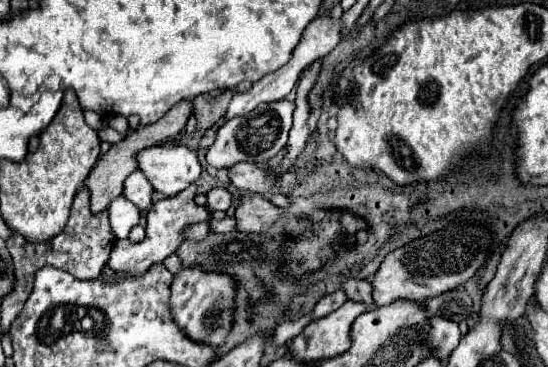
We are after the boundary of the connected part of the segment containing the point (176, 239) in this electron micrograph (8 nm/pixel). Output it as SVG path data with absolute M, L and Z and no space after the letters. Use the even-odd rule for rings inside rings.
M196 183L190 184L182 193L178 193L172 199L162 199L156 201L152 205L152 209L148 211L148 225L146 225L146 239L142 243L130 243L130 241L116 241L110 259L108 259L108 267L116 269L116 271L128 271L128 273L144 273L148 271L154 263L164 261L168 255L172 255L180 243L182 243L182 229L190 223L210 223L212 215L204 209L198 207L194 203L194 195L196 195Z

